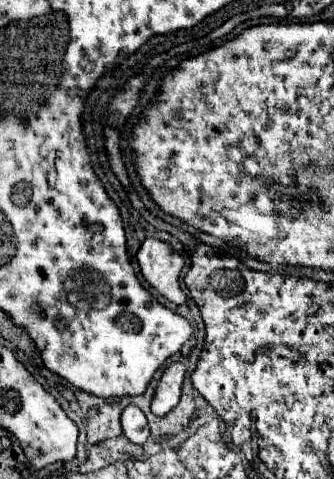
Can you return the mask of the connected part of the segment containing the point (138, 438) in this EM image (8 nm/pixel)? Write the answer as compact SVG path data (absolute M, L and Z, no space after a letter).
M130 404L124 408L122 412L122 430L124 430L124 436L134 442L134 444L144 444L146 438L150 436L150 428L148 428L148 420L144 416L144 412Z

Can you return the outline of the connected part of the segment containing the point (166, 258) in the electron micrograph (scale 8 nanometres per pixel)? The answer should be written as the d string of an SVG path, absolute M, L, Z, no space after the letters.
M146 238L136 258L144 280L154 290L174 304L186 302L186 296L180 288L180 270L184 268L184 258L178 252L158 238Z

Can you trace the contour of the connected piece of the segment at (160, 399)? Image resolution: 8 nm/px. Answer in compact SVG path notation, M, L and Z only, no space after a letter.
M172 362L164 370L162 378L158 380L154 398L152 398L152 414L164 416L178 404L184 374L186 374L186 366L180 364L180 362Z

